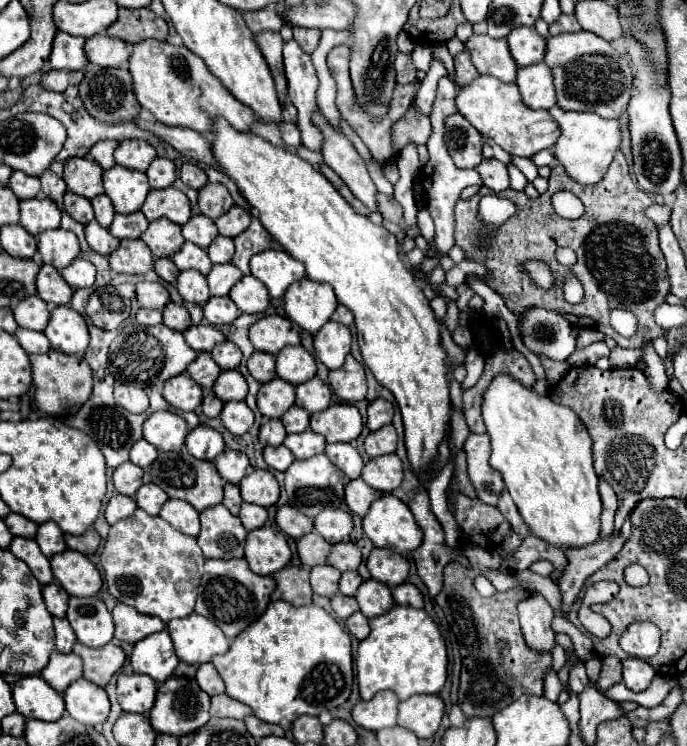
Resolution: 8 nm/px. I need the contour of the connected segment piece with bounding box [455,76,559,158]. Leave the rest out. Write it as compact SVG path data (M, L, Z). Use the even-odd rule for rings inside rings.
M477 76L471 84L461 86L459 92L457 92L455 104L457 104L459 114L465 120L469 120L483 138L491 138L495 144L499 144L511 156L527 156L529 158L529 156L533 156L539 150L551 148L555 144L555 140L559 138L559 126L555 124L555 120L549 116L547 110L531 110L531 108L527 108L521 102L517 84L505 84L505 82L497 80L495 76Z

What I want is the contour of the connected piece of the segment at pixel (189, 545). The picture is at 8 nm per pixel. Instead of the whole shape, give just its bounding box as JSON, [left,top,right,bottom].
[101,510,203,622]

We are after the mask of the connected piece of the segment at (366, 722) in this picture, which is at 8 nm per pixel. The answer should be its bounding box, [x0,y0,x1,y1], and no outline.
[353,692,399,730]

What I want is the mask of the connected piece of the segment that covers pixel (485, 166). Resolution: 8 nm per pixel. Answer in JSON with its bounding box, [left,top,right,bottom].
[477,160,509,192]

